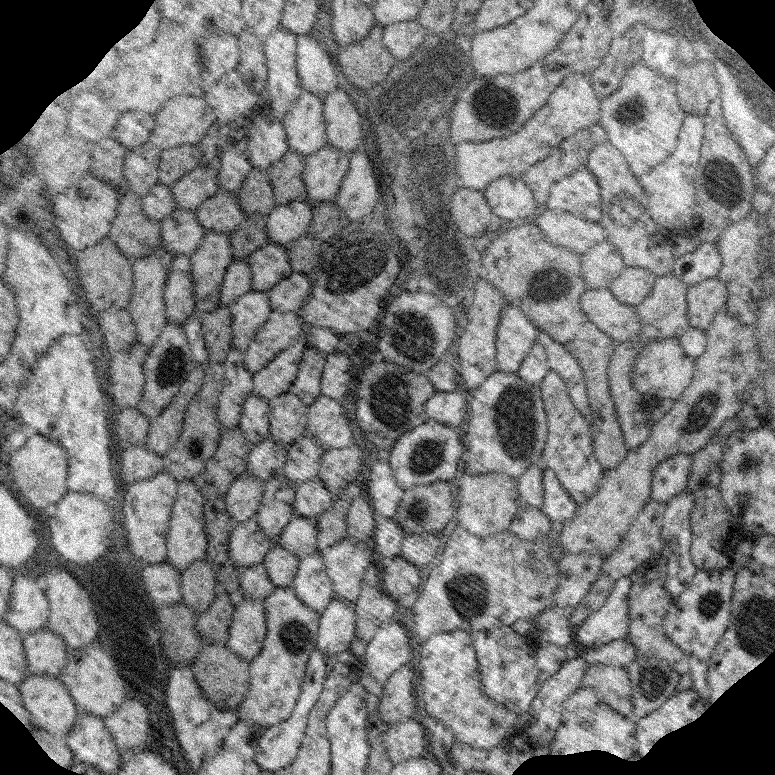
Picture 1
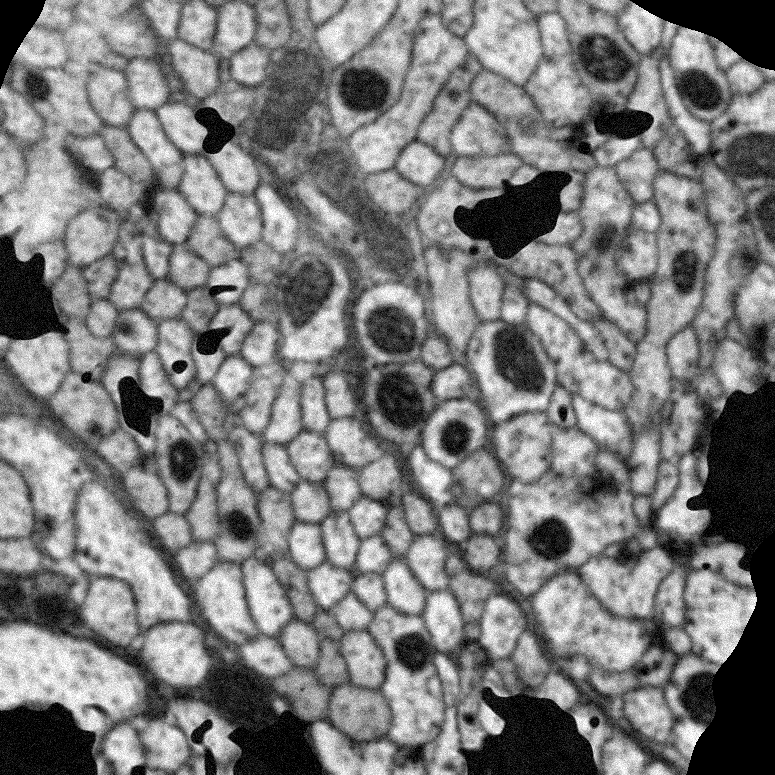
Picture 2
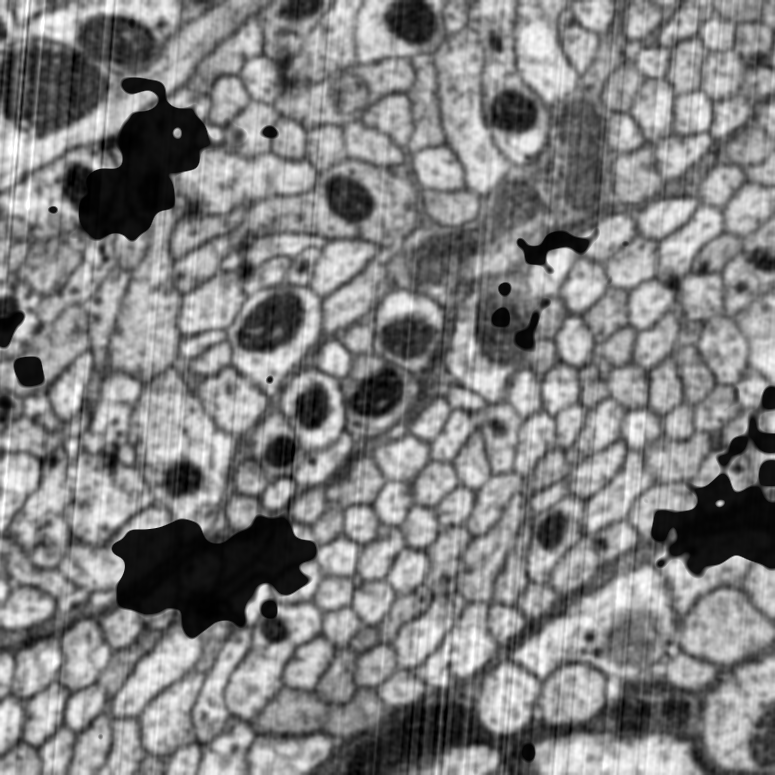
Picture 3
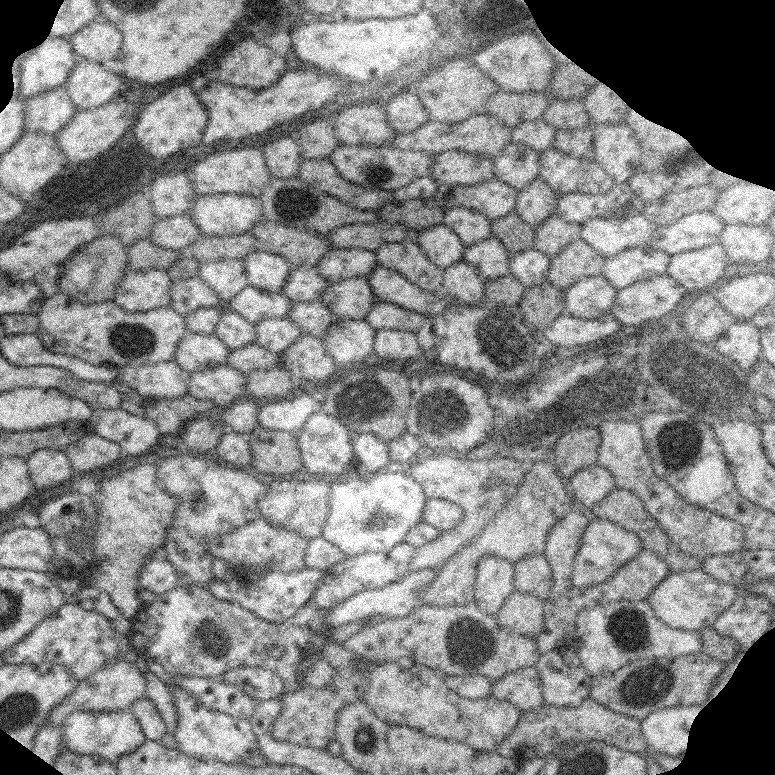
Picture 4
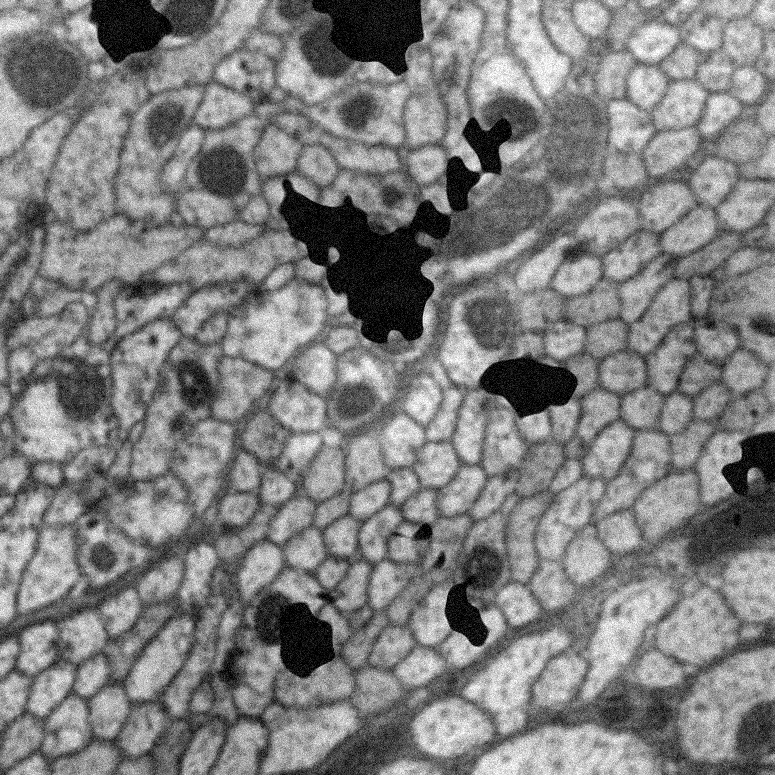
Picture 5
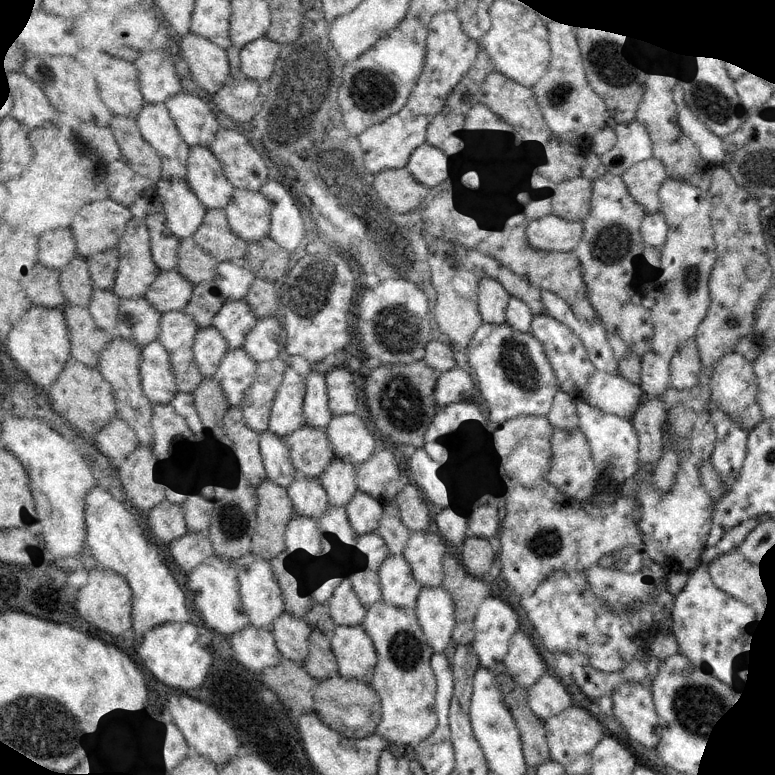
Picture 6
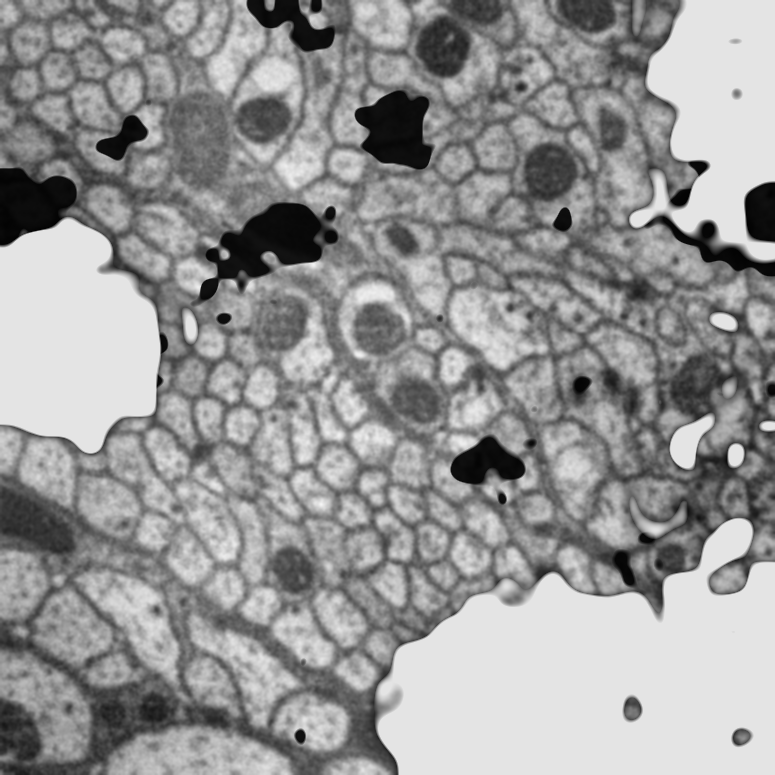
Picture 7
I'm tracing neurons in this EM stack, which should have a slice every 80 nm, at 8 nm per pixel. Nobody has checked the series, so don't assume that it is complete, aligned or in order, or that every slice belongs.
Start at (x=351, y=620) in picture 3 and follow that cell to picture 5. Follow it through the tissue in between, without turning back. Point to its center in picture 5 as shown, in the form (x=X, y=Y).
(x=348, y=594)

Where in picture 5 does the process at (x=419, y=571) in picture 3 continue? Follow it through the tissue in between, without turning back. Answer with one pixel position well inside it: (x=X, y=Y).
(x=407, y=543)

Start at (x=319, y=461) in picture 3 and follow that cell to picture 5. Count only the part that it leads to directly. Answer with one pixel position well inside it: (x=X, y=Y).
(x=297, y=452)

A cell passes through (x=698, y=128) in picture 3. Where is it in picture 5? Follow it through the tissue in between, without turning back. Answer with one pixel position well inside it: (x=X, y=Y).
(x=682, y=101)

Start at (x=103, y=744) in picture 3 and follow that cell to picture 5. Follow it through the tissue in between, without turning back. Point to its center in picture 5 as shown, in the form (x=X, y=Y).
(x=107, y=709)

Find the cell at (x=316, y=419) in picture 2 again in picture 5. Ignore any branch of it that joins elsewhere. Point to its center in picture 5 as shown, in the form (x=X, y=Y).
(x=442, y=426)

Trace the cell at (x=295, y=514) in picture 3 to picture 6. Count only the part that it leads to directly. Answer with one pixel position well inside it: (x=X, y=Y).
(x=416, y=517)

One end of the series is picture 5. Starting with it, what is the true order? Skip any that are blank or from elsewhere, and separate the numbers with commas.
5, 7, 4, 6, 2, 1, 3

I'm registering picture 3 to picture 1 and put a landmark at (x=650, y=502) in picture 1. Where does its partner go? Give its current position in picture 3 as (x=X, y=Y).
(x=120, y=281)

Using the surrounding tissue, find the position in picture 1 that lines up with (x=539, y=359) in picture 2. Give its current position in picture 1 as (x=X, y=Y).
(x=536, y=427)

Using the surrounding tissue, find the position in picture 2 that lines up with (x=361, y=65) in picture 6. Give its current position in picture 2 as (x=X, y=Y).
(x=351, y=66)

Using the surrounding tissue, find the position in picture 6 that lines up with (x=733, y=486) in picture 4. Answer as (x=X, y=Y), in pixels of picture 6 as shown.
(x=397, y=28)

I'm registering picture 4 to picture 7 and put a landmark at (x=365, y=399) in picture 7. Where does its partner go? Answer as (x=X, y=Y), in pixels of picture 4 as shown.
(x=391, y=363)

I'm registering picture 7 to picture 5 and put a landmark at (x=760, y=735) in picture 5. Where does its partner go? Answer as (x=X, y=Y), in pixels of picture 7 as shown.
(x=14, y=735)

